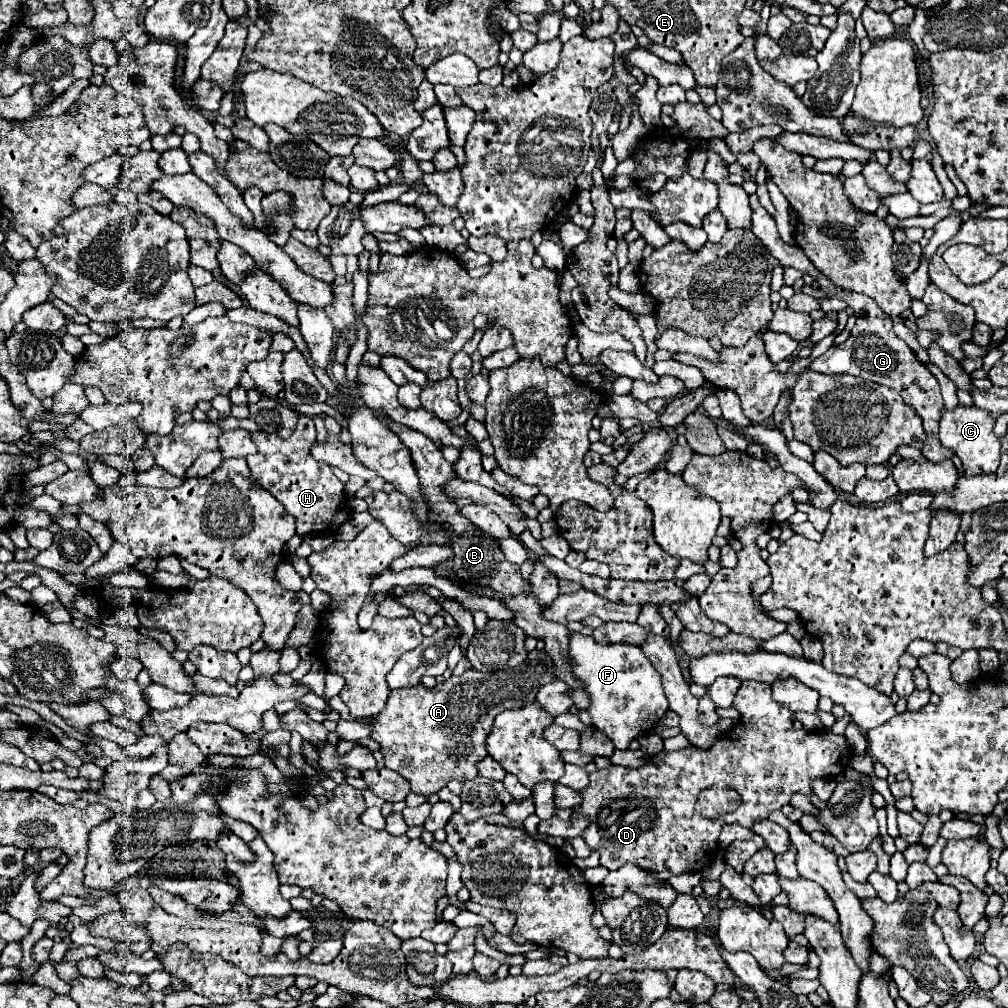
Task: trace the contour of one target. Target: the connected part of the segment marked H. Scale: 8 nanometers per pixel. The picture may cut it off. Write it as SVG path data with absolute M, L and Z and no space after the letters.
M300 416L298 426L290 438L256 432L254 442L258 444L258 452L246 458L252 478L262 488L266 488L286 508L288 514L296 518L296 532L300 536L336 532L350 518L350 506L342 482L334 476L326 462L318 462L310 456L314 440L316 428L312 418Z

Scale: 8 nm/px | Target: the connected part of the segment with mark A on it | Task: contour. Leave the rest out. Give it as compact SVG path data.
M532 650L524 664L512 670L498 670L498 672L478 672L466 670L462 676L450 676L444 682L438 682L434 688L426 688L422 684L410 688L392 690L384 710L374 716L372 720L372 734L384 754L386 768L396 770L410 782L410 790L416 794L434 794L444 788L452 778L456 780L472 780L476 776L476 764L486 758L486 736L492 728L494 716L498 712L518 708L522 704L530 704L536 698L540 686L550 684L556 680L552 670L552 660L544 650Z

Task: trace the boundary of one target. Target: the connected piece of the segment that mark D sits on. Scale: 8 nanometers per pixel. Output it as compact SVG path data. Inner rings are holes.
M742 682L734 708L742 714L742 722L734 726L734 736L720 738L710 750L698 750L694 746L666 752L666 762L656 762L654 758L636 770L626 766L610 766L606 770L596 770L590 774L590 784L582 790L582 804L574 808L572 818L586 818L592 824L586 828L582 838L600 854L600 864L608 870L616 870L628 862L640 868L652 868L658 880L668 880L684 872L702 872L706 864L714 860L718 834L722 824L738 822L744 828L752 828L754 820L764 820L772 810L780 810L788 804L790 794L800 792L808 796L812 792L810 782L814 778L834 778L842 772L842 758L846 764L850 758L850 748L844 736L834 734L828 728L806 732L792 728L792 712L774 702L770 696L770 684L762 682ZM724 784L736 796L716 796L714 786Z

